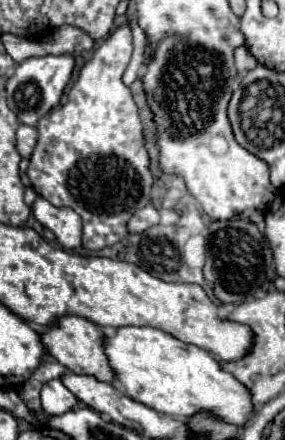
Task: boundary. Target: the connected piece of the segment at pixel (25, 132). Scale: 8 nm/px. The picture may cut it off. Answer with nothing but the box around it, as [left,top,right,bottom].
[17,125,39,159]

